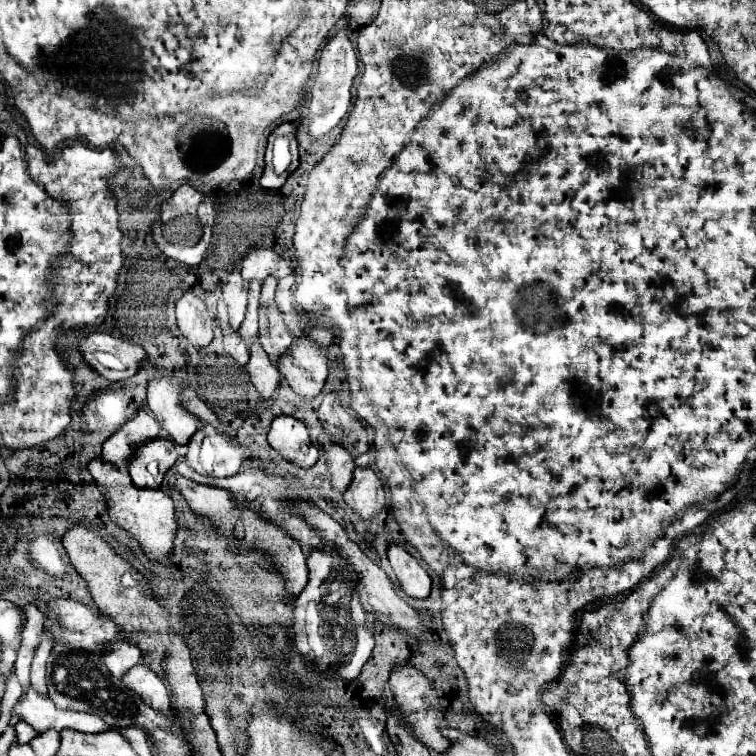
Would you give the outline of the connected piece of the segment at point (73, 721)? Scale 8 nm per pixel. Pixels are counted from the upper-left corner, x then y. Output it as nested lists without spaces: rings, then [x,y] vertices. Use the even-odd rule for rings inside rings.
[[[33,687],[19,699],[13,713],[21,715],[21,719],[39,733],[43,733],[47,729],[55,729],[59,732],[63,729],[75,729],[75,731],[107,731],[107,729],[111,729],[97,715],[57,709],[49,701],[49,697],[35,693]]]

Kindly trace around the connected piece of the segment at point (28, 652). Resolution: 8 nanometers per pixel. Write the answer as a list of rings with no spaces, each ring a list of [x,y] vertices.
[[[25,605],[23,609],[27,615],[27,623],[23,627],[23,643],[19,647],[17,661],[15,661],[15,675],[17,675],[23,691],[27,691],[29,689],[29,665],[31,665],[35,649],[39,647],[45,617],[35,605]]]

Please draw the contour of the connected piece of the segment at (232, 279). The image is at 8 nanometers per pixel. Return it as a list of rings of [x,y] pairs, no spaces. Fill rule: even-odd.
[[[235,267],[229,275],[229,281],[223,285],[223,301],[229,309],[229,325],[233,331],[237,331],[245,319],[245,305],[247,305],[247,287],[249,281],[245,281],[239,273],[239,267]]]

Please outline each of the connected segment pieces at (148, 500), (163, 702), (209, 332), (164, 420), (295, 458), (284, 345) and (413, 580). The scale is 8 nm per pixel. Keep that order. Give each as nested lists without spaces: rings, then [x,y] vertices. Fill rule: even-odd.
[[[99,459],[89,463],[89,473],[93,475],[101,495],[107,501],[107,513],[111,523],[125,529],[143,549],[143,553],[155,561],[169,565],[169,557],[173,551],[173,539],[177,533],[177,521],[175,521],[175,507],[173,499],[167,497],[163,489],[137,489],[127,473],[121,469],[115,469],[111,463],[103,463]]]
[[[135,665],[123,675],[123,683],[135,691],[149,707],[163,715],[171,715],[169,711],[169,697],[163,681],[145,665]]]
[[[187,291],[175,305],[179,331],[195,347],[207,347],[213,339],[213,319],[207,313],[205,303],[193,293]]]
[[[169,377],[153,379],[147,391],[147,407],[177,445],[187,445],[199,429],[197,419],[179,405],[179,385]]]
[[[275,417],[267,435],[269,445],[281,453],[281,457],[297,467],[309,469],[317,463],[319,449],[311,443],[307,427],[295,417]]]
[[[275,277],[263,281],[261,307],[259,307],[259,341],[263,349],[267,351],[269,359],[273,361],[273,365],[277,365],[277,361],[287,351],[291,351],[291,345],[293,345],[293,337],[289,335],[283,315],[279,313],[275,299],[273,299],[275,287],[277,287]]]
[[[391,545],[387,557],[405,595],[413,599],[427,599],[431,591],[431,577],[419,565],[419,561],[399,545]]]

